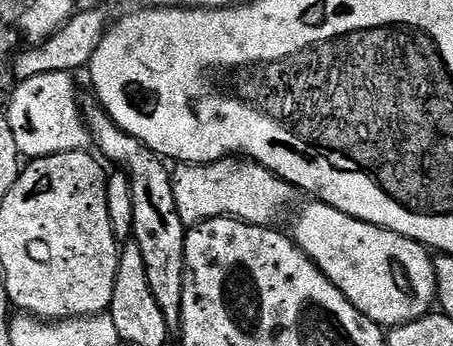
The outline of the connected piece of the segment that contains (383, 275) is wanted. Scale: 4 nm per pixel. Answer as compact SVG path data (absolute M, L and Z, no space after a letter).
M309 202L305 209L297 216L297 225L291 229L291 235L297 241L297 245L302 248L306 254L315 262L317 269L323 273L340 292L342 292L348 300L356 306L365 316L369 316L376 324L384 326L386 329L392 330L399 324L406 324L407 322L415 322L421 316L430 315L431 309L434 307L437 299L437 279L435 278L435 270L433 269L433 256L430 249L426 248L424 244L419 244L417 241L395 234L389 228L380 228L374 224L368 224L362 220L357 220L353 216L343 214L339 210L335 210L330 204L323 204L320 202Z

